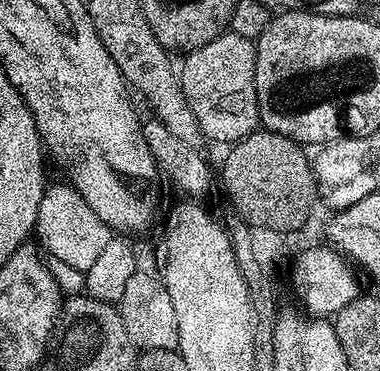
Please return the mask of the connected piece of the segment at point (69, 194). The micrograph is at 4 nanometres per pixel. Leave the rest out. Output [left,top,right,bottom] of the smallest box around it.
[35,183,111,274]

